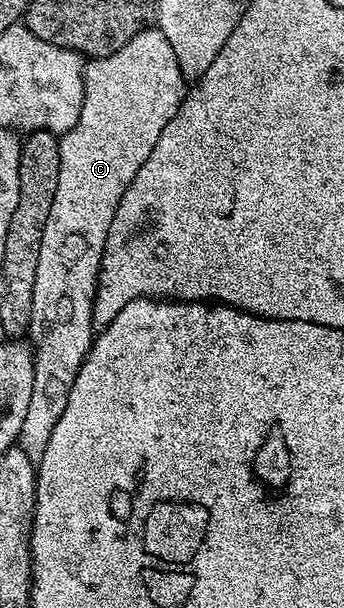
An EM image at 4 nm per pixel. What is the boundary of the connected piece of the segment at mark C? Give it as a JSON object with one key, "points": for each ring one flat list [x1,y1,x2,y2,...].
{"points":[[158,29,138,33,118,53,110,57,91,60,84,68,84,100,82,113,65,135,59,136,60,164,58,165,58,190,50,205,50,217,46,217,46,229,42,229,42,246,38,248,38,273,34,276,34,301,30,305,30,325,27,334,36,352,34,361,34,390,30,406,22,424,18,443,24,452,38,461,50,442,50,433,70,401,70,389,82,361,88,356,94,338,92,310,96,286,102,265,102,253,106,249,106,237,110,233,110,221,118,213,118,201,122,193,134,181,134,173,142,169,142,161,150,157,162,129,170,125,170,117,178,113,184,103,186,78,176,65,170,42]]}

